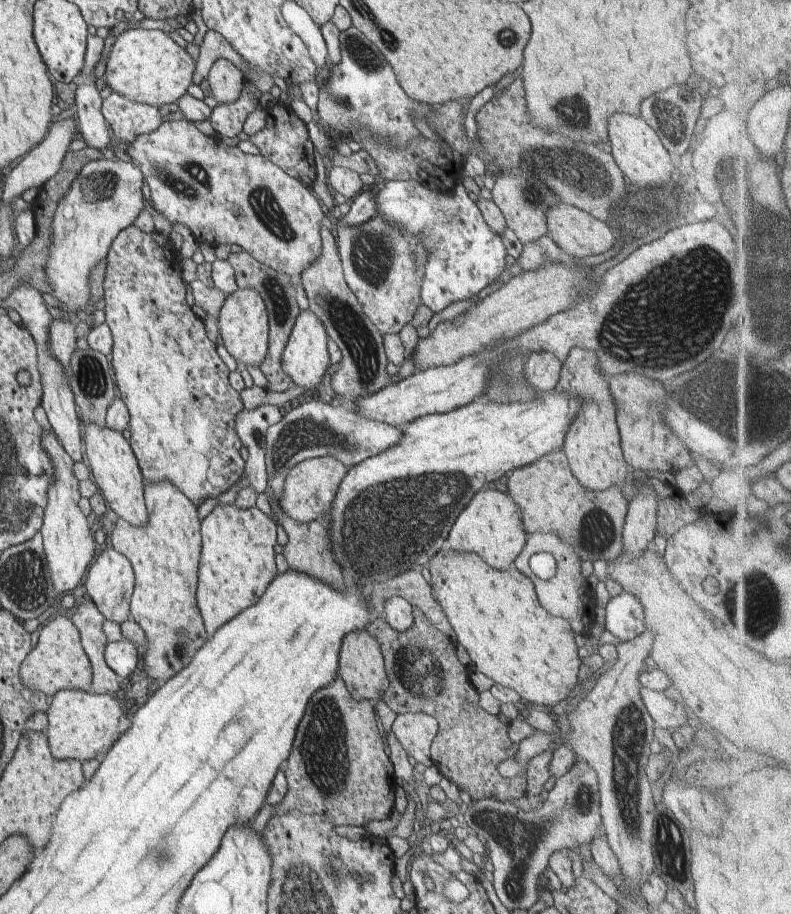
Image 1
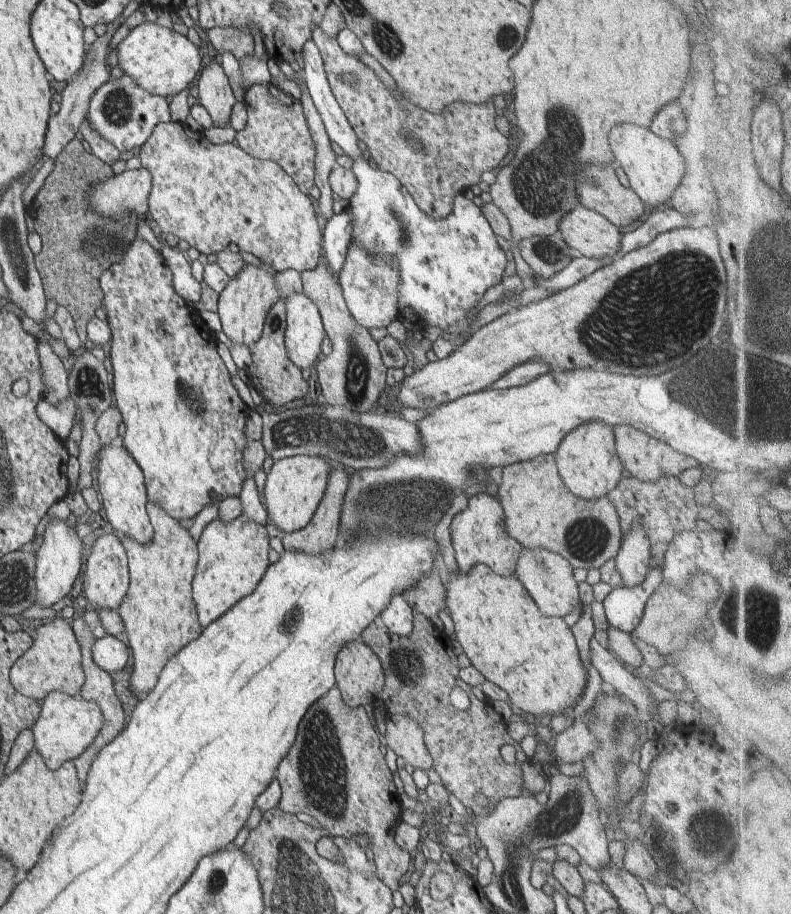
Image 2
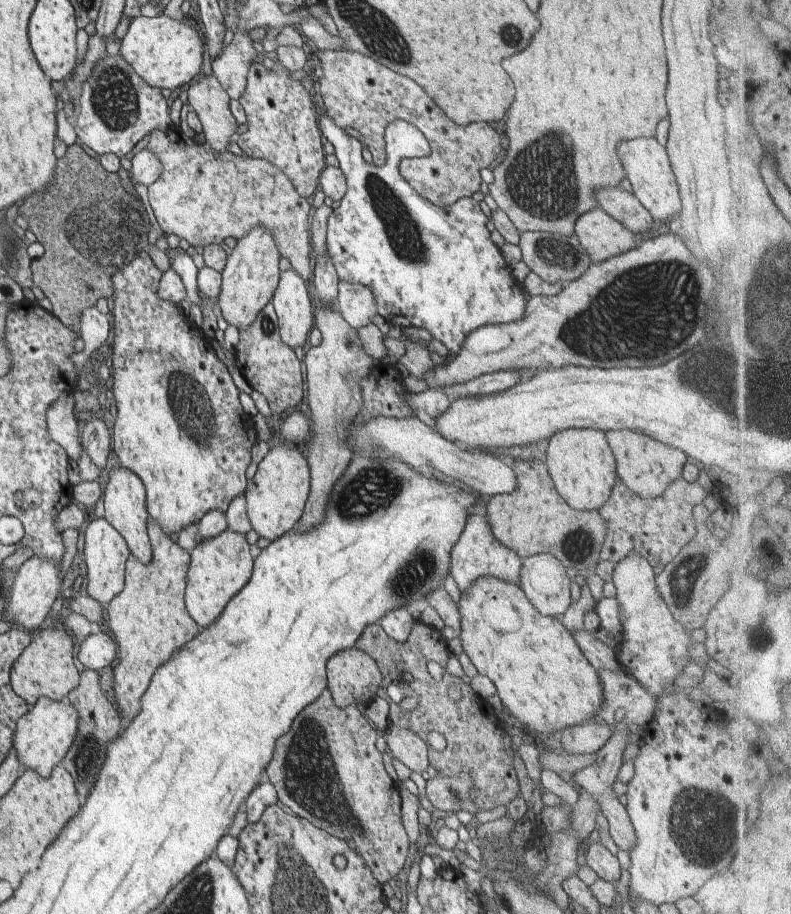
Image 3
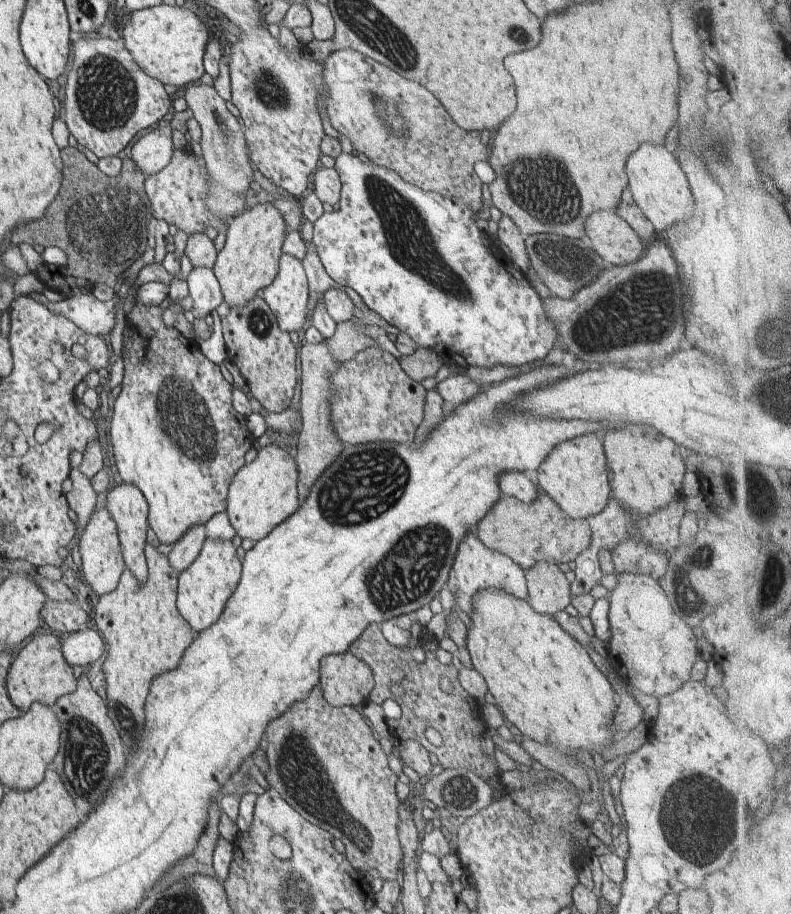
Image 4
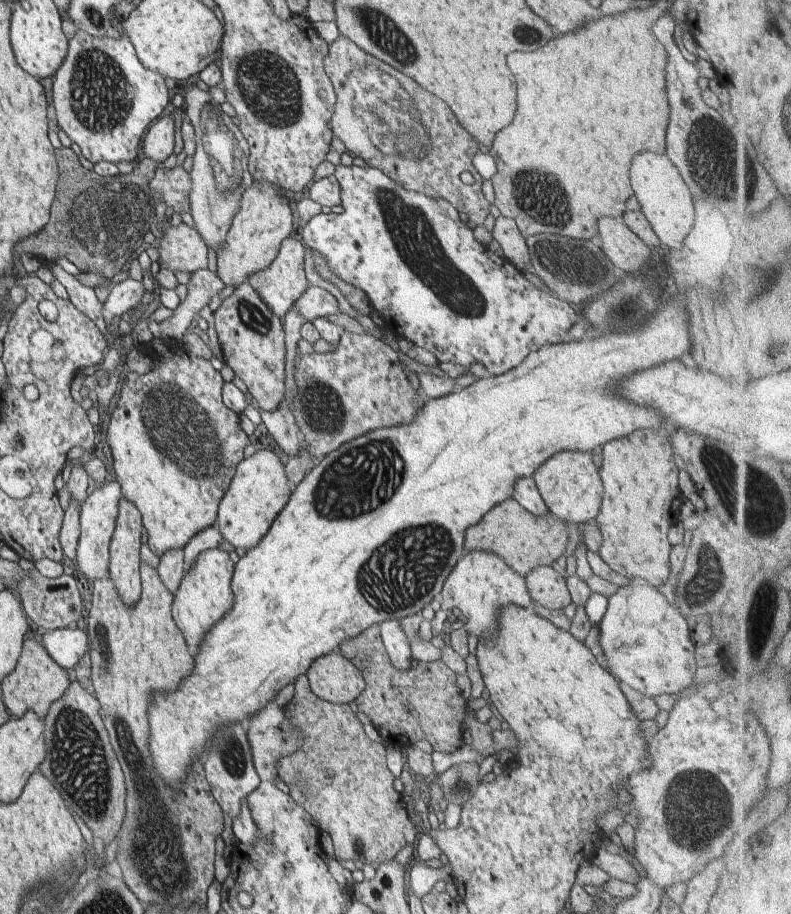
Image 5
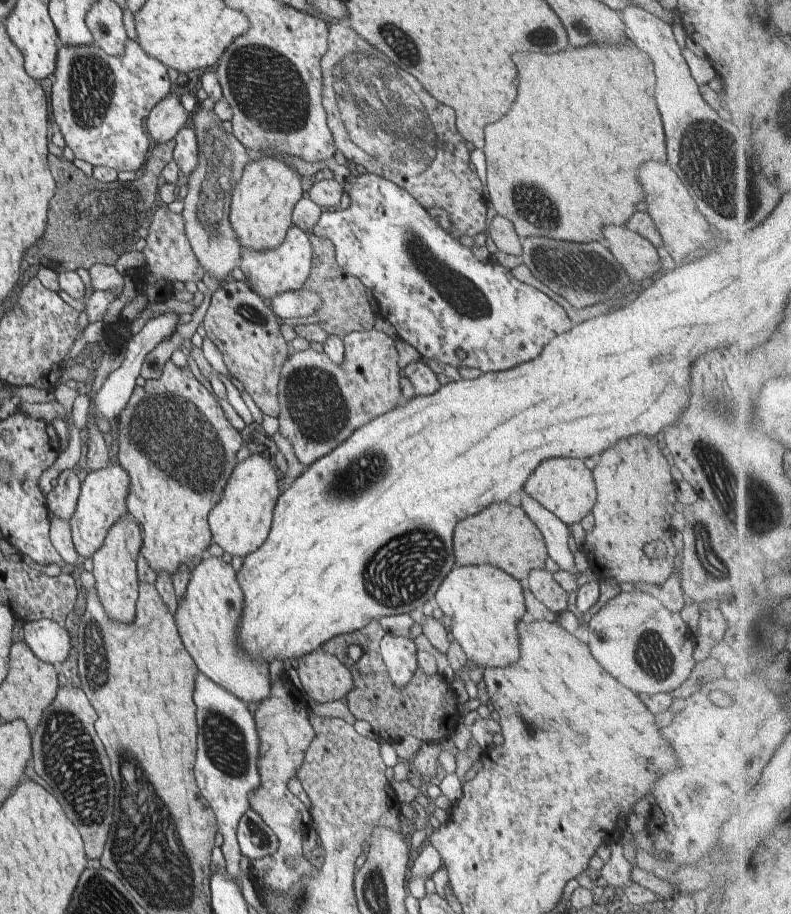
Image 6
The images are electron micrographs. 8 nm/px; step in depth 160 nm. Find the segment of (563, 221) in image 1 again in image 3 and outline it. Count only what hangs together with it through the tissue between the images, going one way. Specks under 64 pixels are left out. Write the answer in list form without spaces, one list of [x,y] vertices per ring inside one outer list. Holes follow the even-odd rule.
[[[599,206],[582,214],[573,230],[592,263],[628,252],[640,240],[637,234]]]

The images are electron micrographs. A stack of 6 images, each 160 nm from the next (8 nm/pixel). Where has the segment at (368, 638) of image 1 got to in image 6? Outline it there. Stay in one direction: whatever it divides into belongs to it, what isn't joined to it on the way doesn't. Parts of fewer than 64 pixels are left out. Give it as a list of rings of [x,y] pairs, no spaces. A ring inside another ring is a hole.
[[[323,651],[300,657],[297,672],[309,701],[340,701],[355,687],[348,667],[337,656]]]

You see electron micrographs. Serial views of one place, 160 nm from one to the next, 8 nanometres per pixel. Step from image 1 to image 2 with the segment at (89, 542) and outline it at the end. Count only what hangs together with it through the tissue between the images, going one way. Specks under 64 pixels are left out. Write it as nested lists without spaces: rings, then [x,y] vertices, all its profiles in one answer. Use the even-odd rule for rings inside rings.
[[[58,518],[48,522],[43,538],[35,562],[35,583],[39,592],[35,602],[40,607],[51,607],[52,604],[62,600],[72,590],[72,586],[80,574],[82,553],[86,548],[76,528],[70,527],[65,520]]]

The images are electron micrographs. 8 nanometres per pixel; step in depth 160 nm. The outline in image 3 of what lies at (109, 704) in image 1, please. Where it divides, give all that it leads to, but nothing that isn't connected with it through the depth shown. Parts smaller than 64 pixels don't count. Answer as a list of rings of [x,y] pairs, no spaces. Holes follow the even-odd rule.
[[[66,696],[59,701],[42,697],[30,710],[17,720],[14,729],[13,748],[21,762],[19,772],[32,769],[44,778],[51,775],[56,765],[62,764],[62,759],[70,750],[79,727],[79,712]]]

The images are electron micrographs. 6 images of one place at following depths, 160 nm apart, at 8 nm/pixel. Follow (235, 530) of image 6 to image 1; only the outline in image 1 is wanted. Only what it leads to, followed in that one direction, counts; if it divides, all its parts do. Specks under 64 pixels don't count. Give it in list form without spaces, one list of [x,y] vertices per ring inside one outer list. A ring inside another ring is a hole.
[[[335,456],[314,457],[298,463],[287,474],[283,484],[280,506],[290,518],[309,523],[322,518],[331,510],[340,483],[350,470]]]

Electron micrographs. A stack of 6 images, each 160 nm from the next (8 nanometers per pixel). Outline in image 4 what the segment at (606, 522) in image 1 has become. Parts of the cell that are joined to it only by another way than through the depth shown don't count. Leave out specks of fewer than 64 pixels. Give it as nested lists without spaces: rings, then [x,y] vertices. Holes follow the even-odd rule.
[[[536,483],[537,497],[529,503],[511,496],[500,497],[476,526],[478,538],[493,551],[509,556],[525,571],[542,561],[574,562],[590,546],[591,531],[585,518],[570,518]]]

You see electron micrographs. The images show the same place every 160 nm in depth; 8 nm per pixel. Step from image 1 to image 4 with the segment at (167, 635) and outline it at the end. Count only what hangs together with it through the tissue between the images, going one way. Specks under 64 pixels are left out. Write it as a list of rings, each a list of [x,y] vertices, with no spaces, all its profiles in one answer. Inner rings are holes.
[[[147,541],[145,555],[149,573],[143,583],[130,569],[126,569],[111,593],[93,600],[93,619],[108,650],[103,665],[107,682],[108,716],[118,732],[126,732],[126,748],[130,748],[140,738],[144,728],[145,700],[152,680],[178,668],[184,651],[196,638],[193,628],[177,609],[179,572],[170,564],[168,555],[157,551]]]

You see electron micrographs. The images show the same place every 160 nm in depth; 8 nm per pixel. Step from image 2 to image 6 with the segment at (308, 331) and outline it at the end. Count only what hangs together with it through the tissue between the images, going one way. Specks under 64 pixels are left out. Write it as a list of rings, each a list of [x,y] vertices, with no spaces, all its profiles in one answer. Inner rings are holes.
[[[296,226],[288,229],[285,240],[274,250],[251,251],[242,250],[240,263],[250,288],[257,292],[263,300],[270,302],[275,296],[288,291],[297,291],[303,288],[308,280],[313,259],[313,248],[309,242],[307,233]]]

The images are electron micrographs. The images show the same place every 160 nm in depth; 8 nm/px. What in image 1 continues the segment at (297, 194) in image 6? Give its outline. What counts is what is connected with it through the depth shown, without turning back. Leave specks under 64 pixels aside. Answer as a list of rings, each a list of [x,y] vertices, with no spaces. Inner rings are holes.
[[[237,289],[227,295],[219,312],[219,333],[240,368],[246,368],[245,365],[260,368],[269,349],[269,318],[263,297],[252,289]]]

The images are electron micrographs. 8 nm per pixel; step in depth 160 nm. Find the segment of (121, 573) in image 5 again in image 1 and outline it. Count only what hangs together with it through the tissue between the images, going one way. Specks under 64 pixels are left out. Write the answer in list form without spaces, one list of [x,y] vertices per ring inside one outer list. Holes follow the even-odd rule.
[[[86,423],[84,430],[86,456],[90,464],[90,475],[96,481],[99,493],[119,518],[134,526],[147,523],[148,511],[145,503],[144,478],[136,455],[132,450],[127,434],[114,430],[108,425],[103,427],[94,423]]]

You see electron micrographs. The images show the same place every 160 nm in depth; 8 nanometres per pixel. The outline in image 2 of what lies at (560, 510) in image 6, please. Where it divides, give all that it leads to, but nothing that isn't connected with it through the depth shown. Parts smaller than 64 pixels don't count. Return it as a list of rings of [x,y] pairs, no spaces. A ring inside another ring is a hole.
[[[590,421],[571,430],[554,453],[563,483],[581,499],[597,499],[616,488],[625,474],[616,452],[613,427],[602,421]]]

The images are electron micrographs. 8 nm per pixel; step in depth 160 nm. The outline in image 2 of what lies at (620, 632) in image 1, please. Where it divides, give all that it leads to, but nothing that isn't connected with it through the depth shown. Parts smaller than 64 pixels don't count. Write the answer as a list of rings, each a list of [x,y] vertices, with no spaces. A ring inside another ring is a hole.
[[[651,556],[649,564],[653,568],[641,584],[616,587],[605,597],[603,606],[610,627],[633,635],[640,624],[646,601],[663,581],[663,569],[654,556]]]

